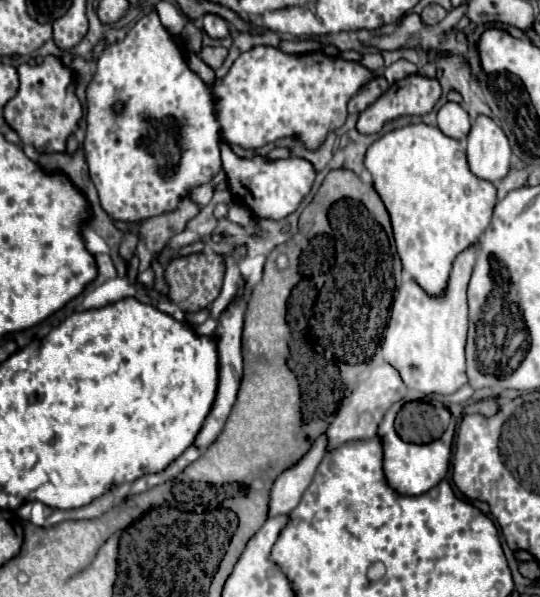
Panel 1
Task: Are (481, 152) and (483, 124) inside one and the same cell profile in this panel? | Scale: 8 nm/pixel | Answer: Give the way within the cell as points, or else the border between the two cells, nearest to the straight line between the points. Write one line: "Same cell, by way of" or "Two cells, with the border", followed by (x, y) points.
Same cell, by way of (476, 146)

